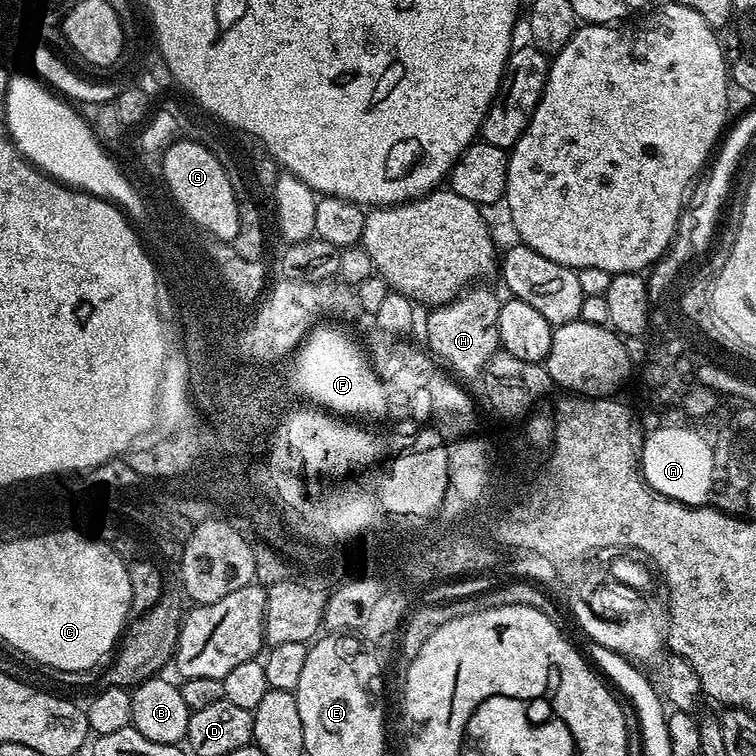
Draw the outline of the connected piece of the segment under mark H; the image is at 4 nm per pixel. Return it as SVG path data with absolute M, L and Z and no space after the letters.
M469 286L449 304L441 304L429 311L432 313L428 316L427 351L439 357L453 373L461 372L464 376L483 373L490 357L500 348L498 314L502 300L484 287L488 286Z

